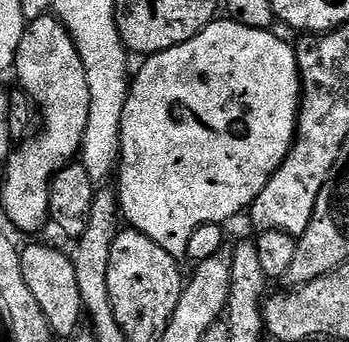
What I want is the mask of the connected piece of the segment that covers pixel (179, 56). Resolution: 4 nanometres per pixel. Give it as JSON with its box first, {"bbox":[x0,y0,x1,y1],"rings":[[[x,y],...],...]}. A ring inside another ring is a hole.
{"bbox":[116,20,302,260],"rings":[[[212,20],[202,27],[199,34],[194,34],[192,40],[180,42],[177,46],[160,50],[149,55],[150,58],[138,74],[133,75],[130,91],[124,104],[122,113],[122,153],[120,165],[116,171],[118,186],[118,205],[123,219],[126,218],[131,227],[140,231],[148,240],[156,240],[164,252],[179,260],[186,258],[188,239],[198,226],[209,222],[226,224],[229,218],[234,218],[238,213],[245,211],[260,196],[260,192],[270,183],[270,177],[284,164],[288,152],[294,146],[294,134],[298,131],[298,103],[302,101],[302,81],[298,75],[298,55],[295,47],[290,46],[282,38],[277,38],[277,33],[256,28],[244,28],[244,24],[236,24],[229,20]]]}

